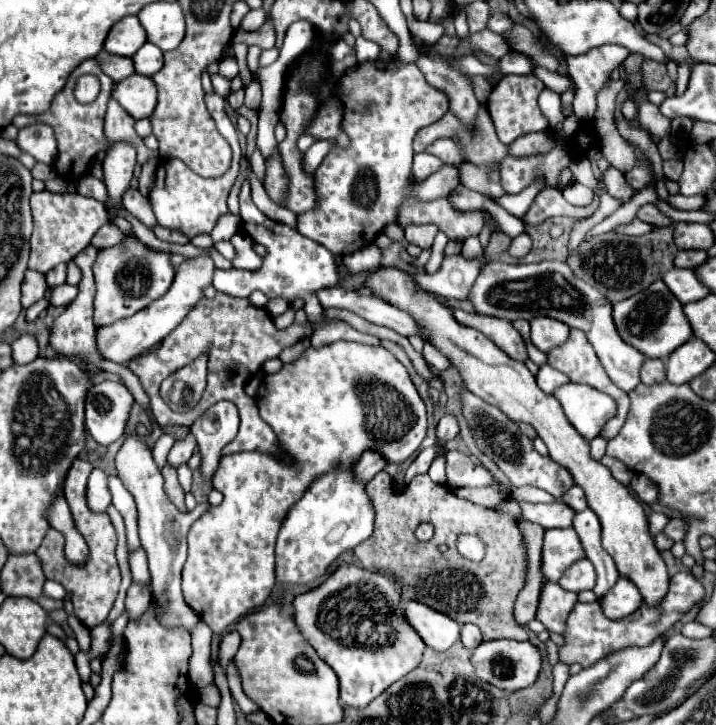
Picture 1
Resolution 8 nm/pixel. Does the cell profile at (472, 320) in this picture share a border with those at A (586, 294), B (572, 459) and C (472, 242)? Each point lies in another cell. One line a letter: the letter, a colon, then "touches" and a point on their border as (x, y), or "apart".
A: touches (493, 316)
B: touches (487, 337)
C: apart

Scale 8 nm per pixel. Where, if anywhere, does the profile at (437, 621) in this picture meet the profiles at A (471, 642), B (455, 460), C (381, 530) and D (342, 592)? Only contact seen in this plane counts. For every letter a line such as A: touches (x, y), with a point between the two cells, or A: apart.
A: touches (459, 631)
B: apart
C: touches (434, 609)
D: touches (411, 626)

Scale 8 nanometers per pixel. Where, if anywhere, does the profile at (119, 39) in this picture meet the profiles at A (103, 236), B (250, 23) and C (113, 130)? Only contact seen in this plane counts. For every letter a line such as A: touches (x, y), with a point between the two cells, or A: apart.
A: apart
B: apart
C: apart

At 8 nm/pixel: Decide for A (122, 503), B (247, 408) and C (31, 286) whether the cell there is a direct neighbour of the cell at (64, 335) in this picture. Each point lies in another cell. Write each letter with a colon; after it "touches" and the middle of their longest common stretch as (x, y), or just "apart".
A: apart
B: touches (142, 386)
C: apart

